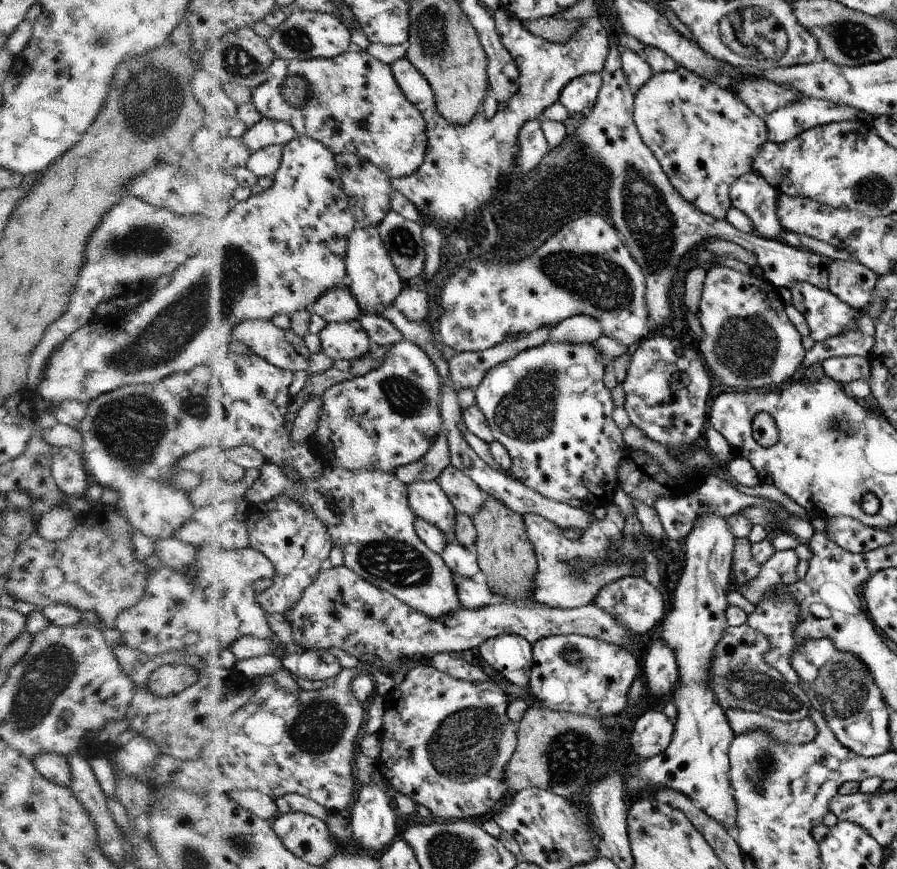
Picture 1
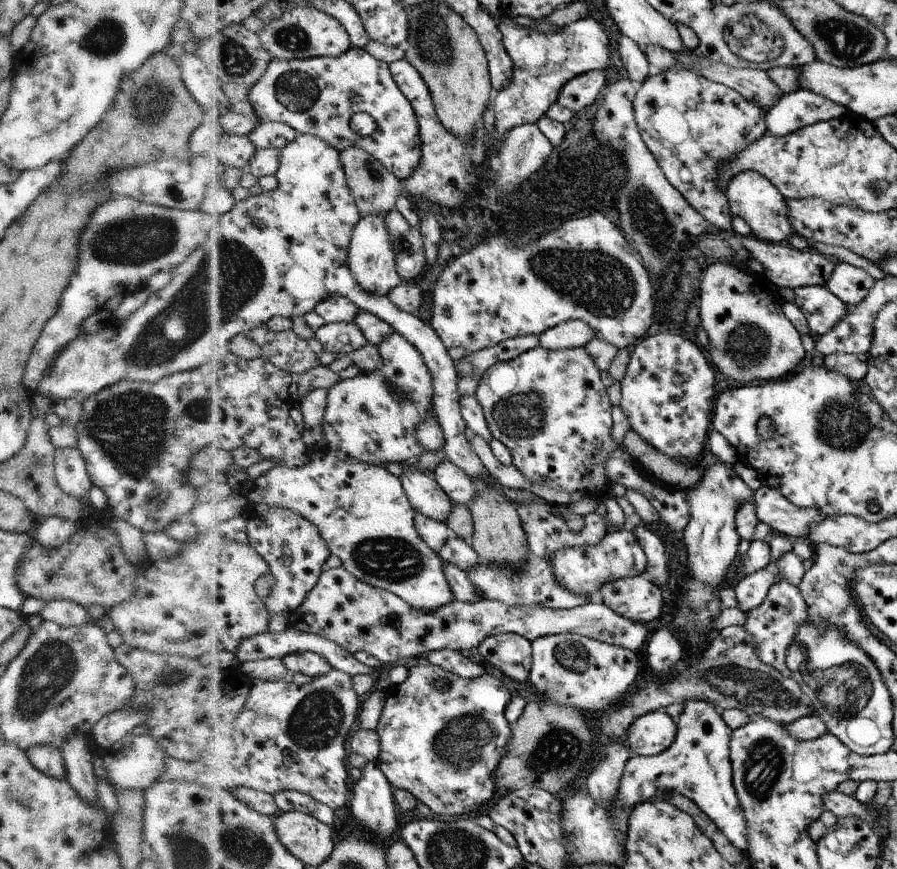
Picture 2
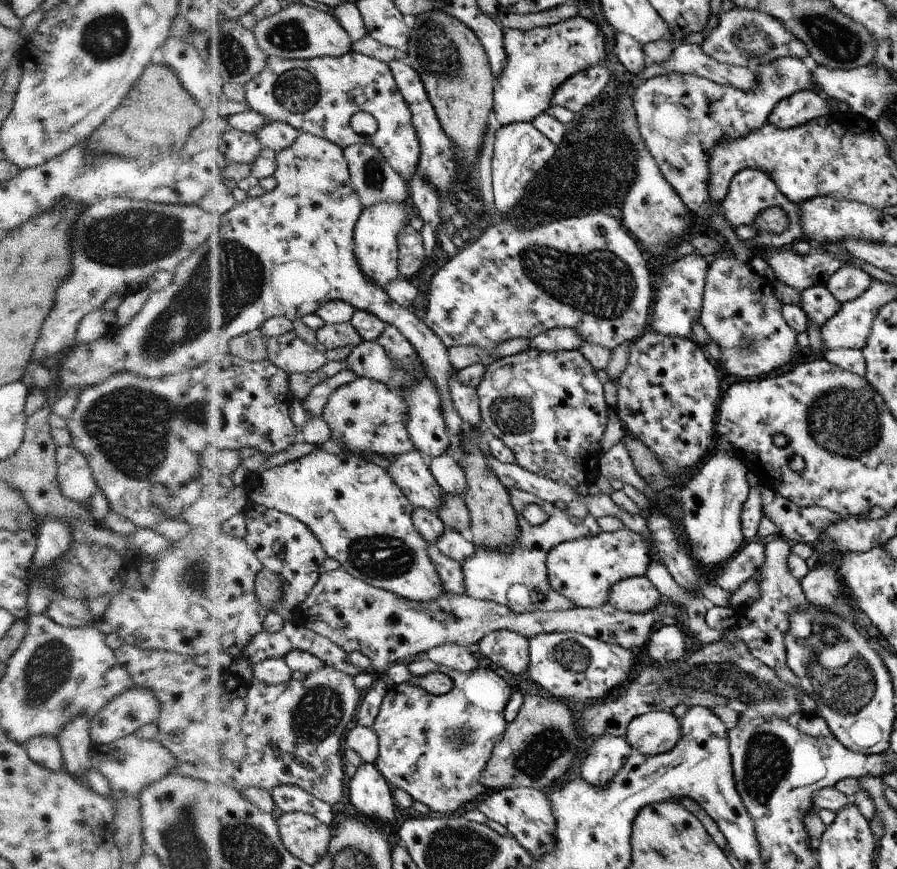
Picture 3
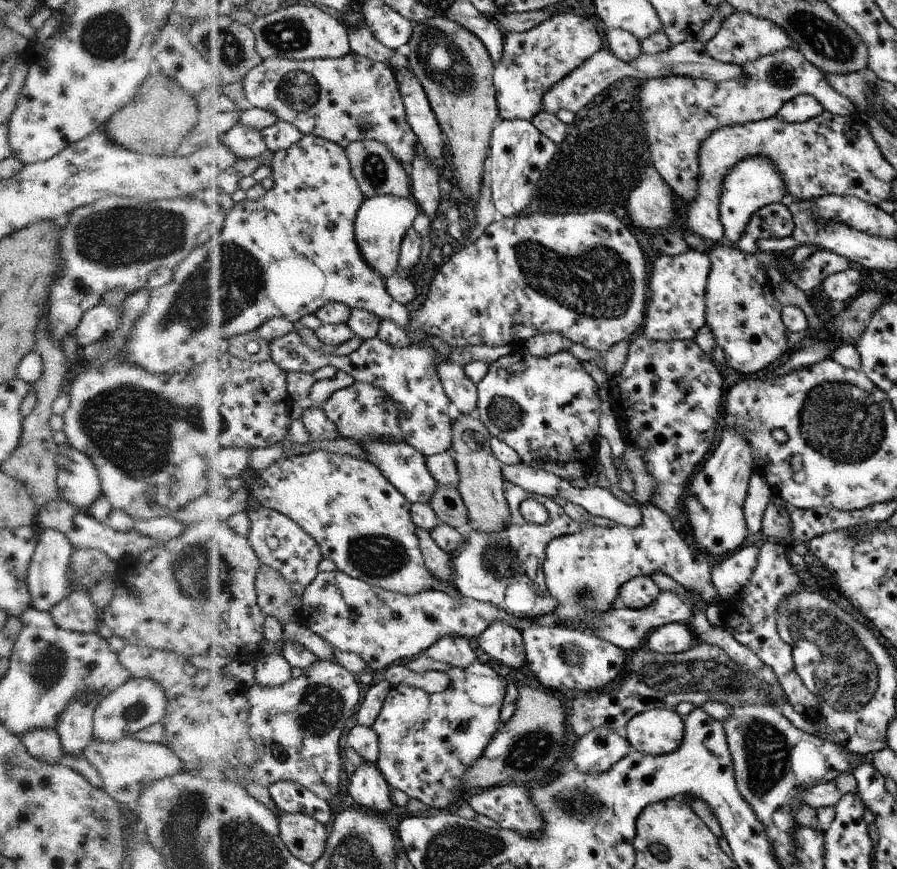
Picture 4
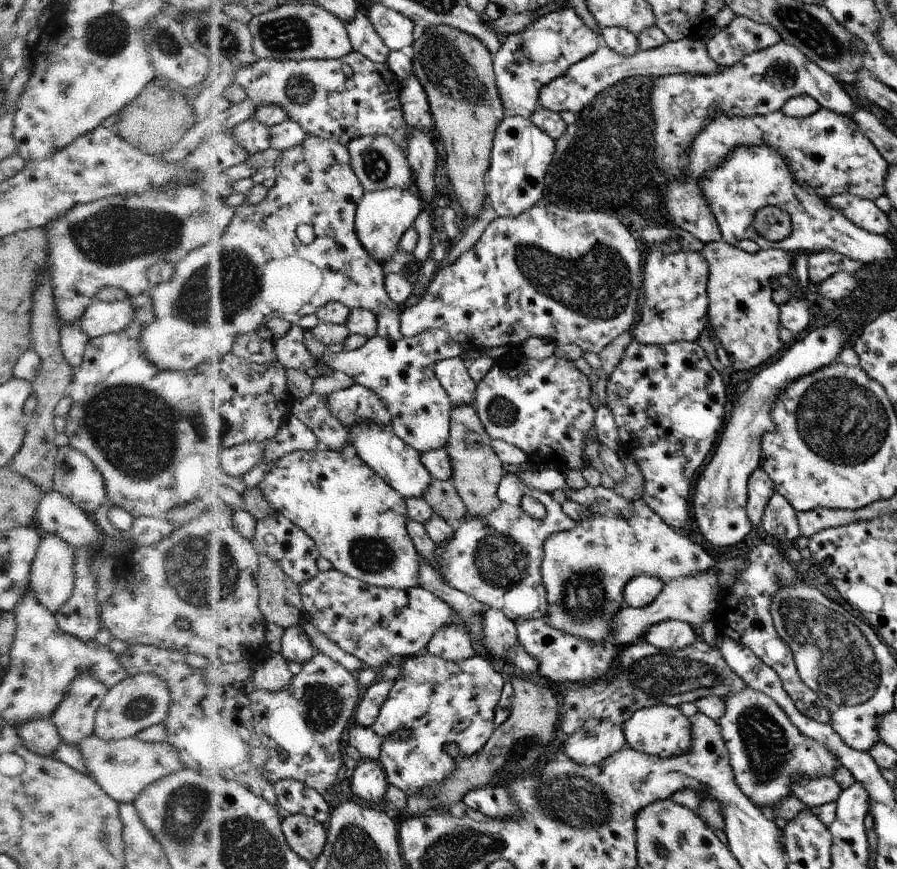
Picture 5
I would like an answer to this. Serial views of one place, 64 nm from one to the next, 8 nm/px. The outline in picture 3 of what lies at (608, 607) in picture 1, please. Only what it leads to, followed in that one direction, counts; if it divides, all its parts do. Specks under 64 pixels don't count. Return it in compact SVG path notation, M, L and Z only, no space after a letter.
M644 575L630 577L612 587L608 603L626 613L649 613L660 605L661 591Z

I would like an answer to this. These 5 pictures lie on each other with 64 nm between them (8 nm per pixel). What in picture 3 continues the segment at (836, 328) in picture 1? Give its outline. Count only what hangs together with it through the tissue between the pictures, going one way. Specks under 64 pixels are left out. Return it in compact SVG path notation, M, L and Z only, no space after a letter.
M814 285L806 290L799 291L800 307L820 329L832 317L836 317L841 309L841 302L829 291L825 285Z

